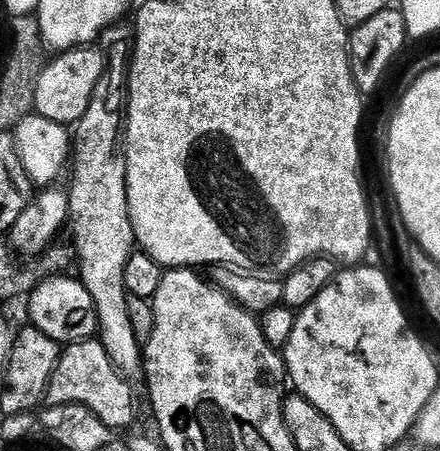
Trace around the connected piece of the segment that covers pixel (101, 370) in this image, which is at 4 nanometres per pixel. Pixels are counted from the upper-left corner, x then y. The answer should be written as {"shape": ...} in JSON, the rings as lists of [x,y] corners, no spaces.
{"shape":[[[99,340],[73,342],[63,347],[60,363],[50,380],[47,401],[53,406],[87,406],[92,414],[120,432],[123,426],[130,425],[136,418],[136,394],[124,378],[127,377],[116,369]]]}

